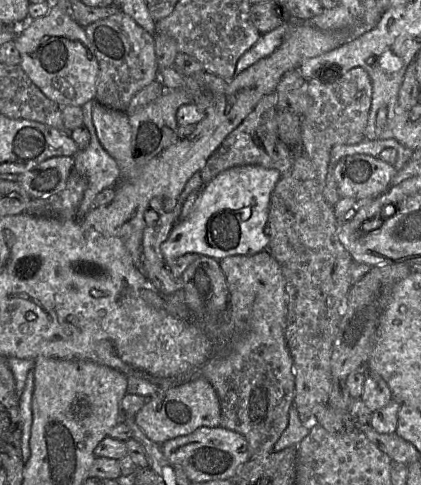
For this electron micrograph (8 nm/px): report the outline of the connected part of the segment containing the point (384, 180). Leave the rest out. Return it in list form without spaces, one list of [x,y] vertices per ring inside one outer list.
[[[366,154],[345,156],[334,166],[341,198],[376,198],[390,187],[396,173],[393,165]]]

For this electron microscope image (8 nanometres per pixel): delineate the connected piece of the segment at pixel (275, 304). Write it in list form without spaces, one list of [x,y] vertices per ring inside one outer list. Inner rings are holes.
[[[268,250],[254,255],[224,258],[220,266],[229,289],[229,317],[239,336],[231,351],[212,367],[205,369],[205,378],[214,388],[220,403],[220,427],[241,434],[248,442],[251,458],[268,455],[289,423],[289,411],[295,397],[294,363],[287,347],[286,291],[282,268]]]

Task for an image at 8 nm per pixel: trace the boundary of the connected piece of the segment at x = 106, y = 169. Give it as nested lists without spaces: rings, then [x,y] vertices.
[[[95,100],[82,106],[84,126],[89,130],[90,143],[74,156],[74,170],[87,180],[87,188],[78,208],[79,217],[87,214],[95,196],[105,188],[115,187],[120,179],[120,169],[115,159],[107,153],[98,140],[93,123],[92,108]]]

